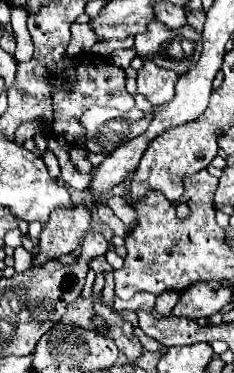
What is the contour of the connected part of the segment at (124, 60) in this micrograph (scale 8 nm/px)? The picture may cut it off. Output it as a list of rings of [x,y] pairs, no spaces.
[[[134,47],[130,48],[130,52],[129,49],[119,49],[119,51],[115,51],[115,53],[109,57],[109,61],[111,61],[113,65],[121,67],[121,69],[127,69],[135,55]]]

